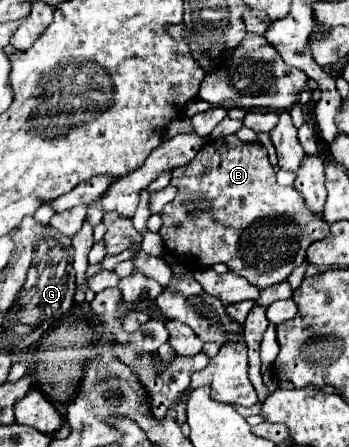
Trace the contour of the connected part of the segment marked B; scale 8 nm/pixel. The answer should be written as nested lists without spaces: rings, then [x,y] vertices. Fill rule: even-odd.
[[[237,136],[211,140],[195,156],[195,160],[173,170],[171,186],[177,186],[177,198],[173,198],[173,202],[165,204],[161,210],[163,224],[159,228],[159,236],[177,262],[191,270],[201,266],[209,268],[223,262],[233,274],[243,276],[249,284],[263,290],[283,282],[293,268],[305,262],[307,246],[329,234],[327,222],[307,210],[301,194],[295,188],[283,188],[277,184],[267,148],[259,142],[241,142]]]

